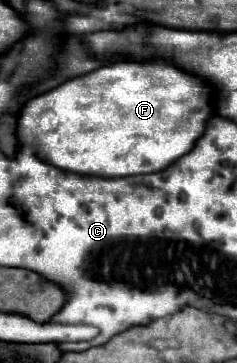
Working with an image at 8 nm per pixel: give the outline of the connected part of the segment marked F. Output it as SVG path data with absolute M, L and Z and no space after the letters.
M160 60L142 62L142 64L138 64L138 62L114 62L114 64L108 64L108 66L100 66L100 68L88 72L84 76L70 78L64 84L30 98L24 104L24 108L20 110L20 118L18 118L18 124L16 124L16 140L18 140L18 146L22 150L24 148L32 150L40 160L48 162L50 166L54 166L62 172L74 172L78 176L100 176L100 178L124 178L124 176L134 176L134 174L152 174L152 172L164 170L178 156L184 156L194 146L196 138L200 138L200 134L204 132L204 122L214 114L212 106L210 106L210 92L212 90L208 88L208 84L200 82L196 76L180 72L180 68L174 68L174 66L160 62Z

